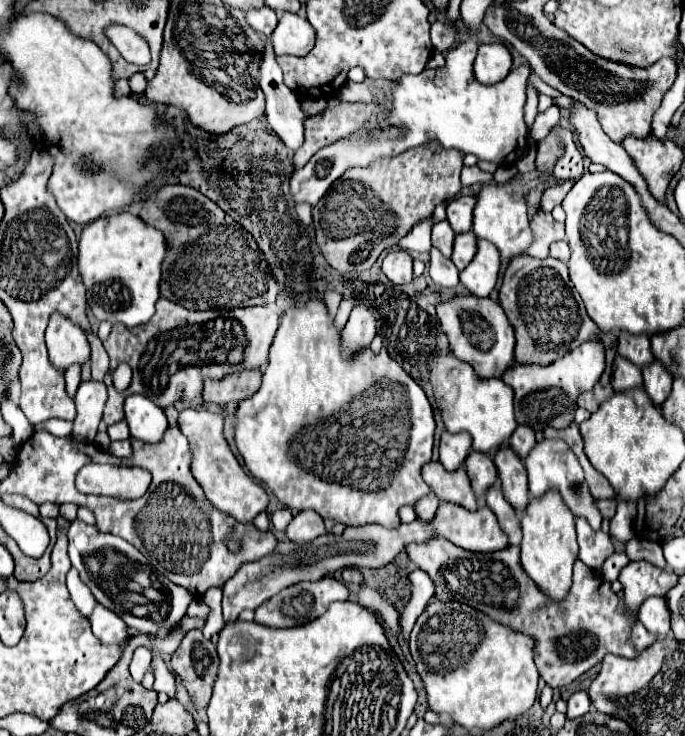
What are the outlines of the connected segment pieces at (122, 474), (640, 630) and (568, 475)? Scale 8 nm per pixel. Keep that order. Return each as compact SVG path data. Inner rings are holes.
M89 463L77 473L77 489L81 493L107 495L121 501L139 499L149 489L151 475L139 467L127 465L99 465ZM93 485L93 487L89 487Z
M637 621L637 623L635 623L635 627L633 627L631 641L633 641L633 645L635 645L635 649L637 649L637 651L643 651L645 647L649 647L651 643L655 643L655 641L657 641L657 635L649 633L649 631L647 631L647 629Z
M543 439L539 441L529 455L525 457L525 467L527 467L527 475L529 475L529 491L533 497L541 497L545 491L549 489L557 489L563 497L563 501L567 503L567 507L575 513L575 515L583 515L593 531L601 529L601 515L595 507L593 497L589 495L589 489L583 481L583 469L577 461L577 457L573 455L573 451L569 451L569 445L563 439Z

